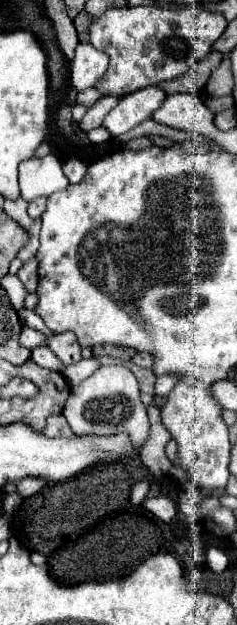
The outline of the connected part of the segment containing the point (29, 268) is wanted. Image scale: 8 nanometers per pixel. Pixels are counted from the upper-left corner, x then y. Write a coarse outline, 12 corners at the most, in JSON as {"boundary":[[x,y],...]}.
{"boundary":[[37,258],[25,262],[17,276],[29,292],[37,290]]}

